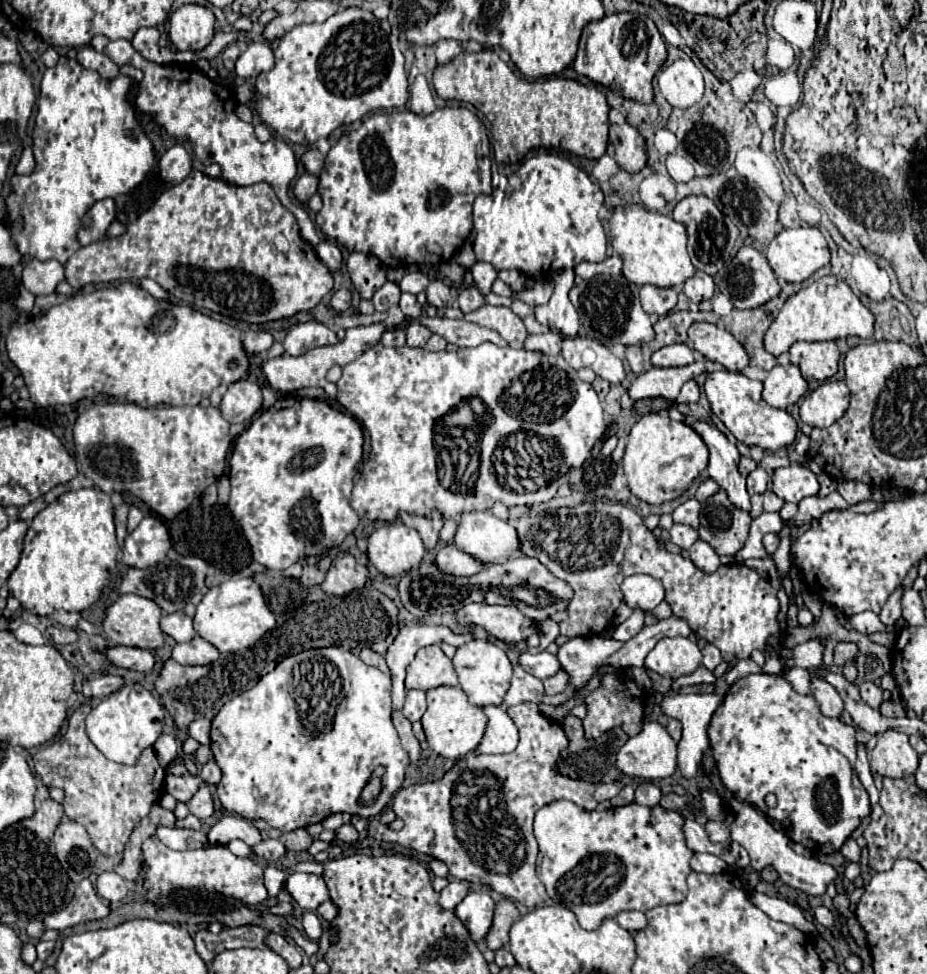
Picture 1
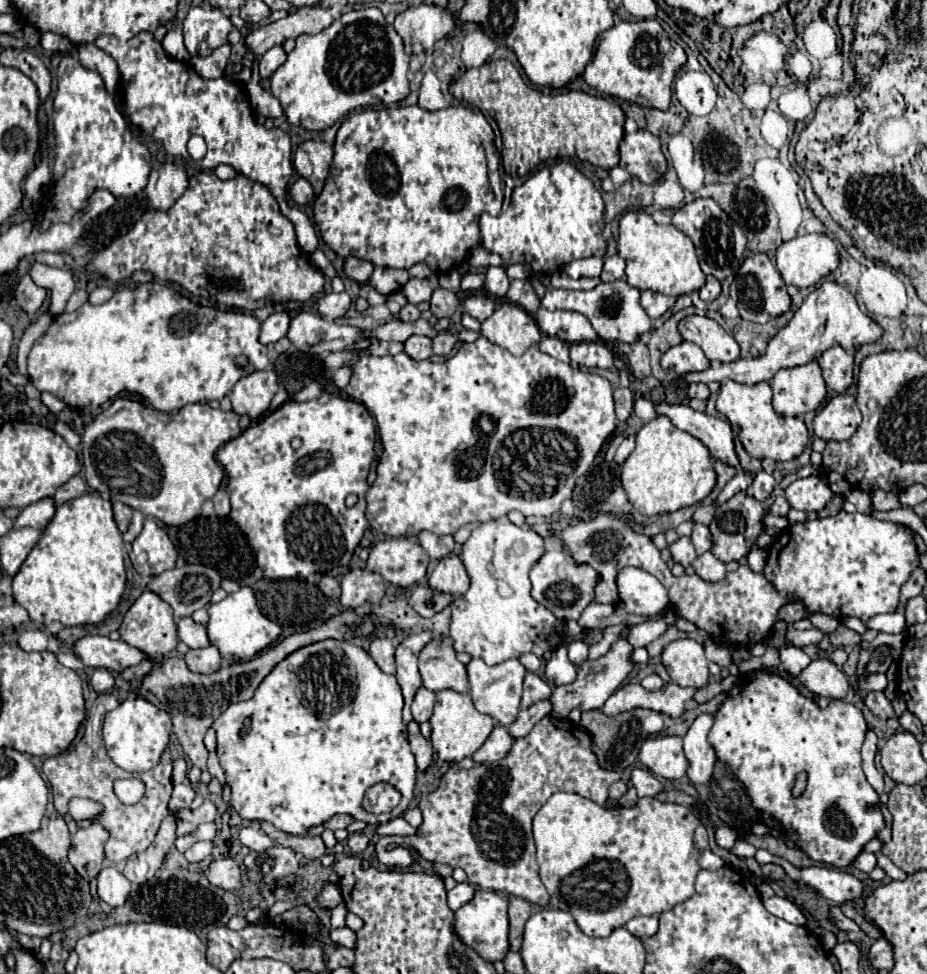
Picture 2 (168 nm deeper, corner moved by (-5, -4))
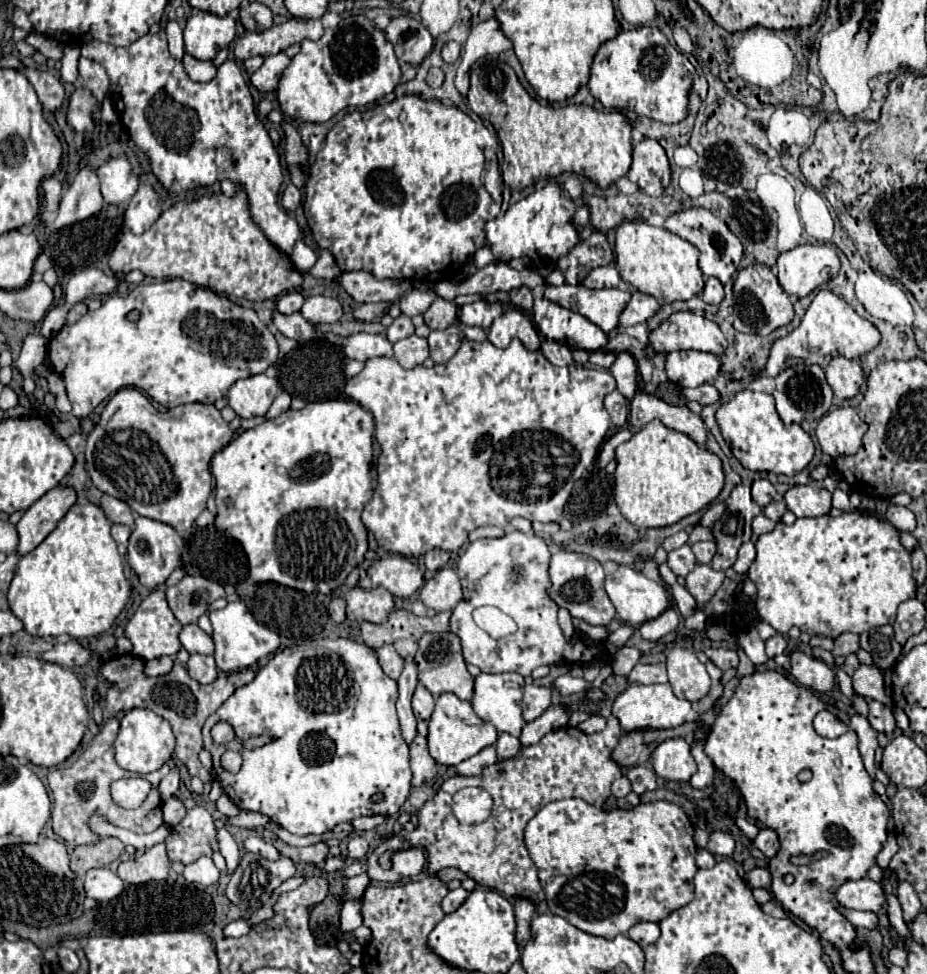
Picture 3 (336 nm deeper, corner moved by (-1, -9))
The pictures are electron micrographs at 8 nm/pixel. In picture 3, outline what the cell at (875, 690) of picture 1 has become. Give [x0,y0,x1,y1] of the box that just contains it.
[868,700,896,734]

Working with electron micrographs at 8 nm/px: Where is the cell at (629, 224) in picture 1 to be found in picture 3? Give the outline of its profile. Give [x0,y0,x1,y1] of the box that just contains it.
[616,220,704,300]

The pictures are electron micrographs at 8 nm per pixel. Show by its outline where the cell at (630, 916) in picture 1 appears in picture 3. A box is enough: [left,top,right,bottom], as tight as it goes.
[628,922,660,946]

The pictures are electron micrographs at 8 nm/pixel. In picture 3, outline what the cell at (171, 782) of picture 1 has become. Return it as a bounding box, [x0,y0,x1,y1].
[162,796,186,826]

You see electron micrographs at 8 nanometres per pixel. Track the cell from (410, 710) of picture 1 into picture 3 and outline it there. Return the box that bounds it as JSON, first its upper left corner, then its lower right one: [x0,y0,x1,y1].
[412,684,434,720]

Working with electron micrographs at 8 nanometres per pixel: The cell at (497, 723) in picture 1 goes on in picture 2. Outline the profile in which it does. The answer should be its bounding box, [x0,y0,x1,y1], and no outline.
[474,723,514,763]

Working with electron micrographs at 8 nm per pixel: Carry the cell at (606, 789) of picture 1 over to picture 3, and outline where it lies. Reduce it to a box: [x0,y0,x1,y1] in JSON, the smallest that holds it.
[612,776,632,798]

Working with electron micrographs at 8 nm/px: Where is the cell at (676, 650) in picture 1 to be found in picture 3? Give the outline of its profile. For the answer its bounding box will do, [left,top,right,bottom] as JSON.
[666,644,710,702]

